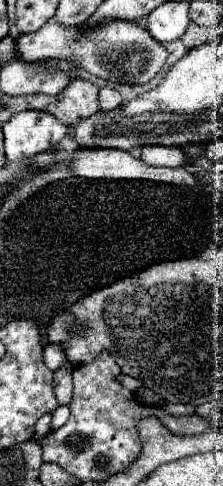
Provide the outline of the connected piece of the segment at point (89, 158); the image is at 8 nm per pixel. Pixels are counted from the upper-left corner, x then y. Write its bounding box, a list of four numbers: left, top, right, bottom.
[69,150,199,186]

